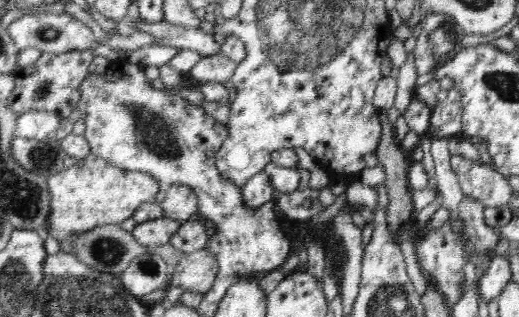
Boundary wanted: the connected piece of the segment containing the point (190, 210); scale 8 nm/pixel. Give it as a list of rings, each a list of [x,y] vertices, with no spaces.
[[[186,185],[166,186],[166,196],[161,202],[164,215],[182,224],[192,218],[197,210],[197,196],[194,189]]]

